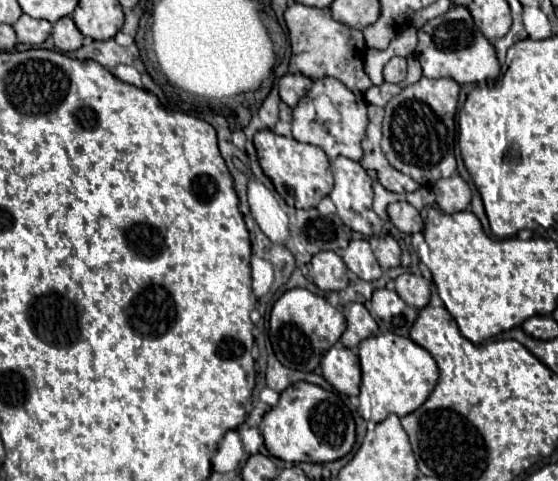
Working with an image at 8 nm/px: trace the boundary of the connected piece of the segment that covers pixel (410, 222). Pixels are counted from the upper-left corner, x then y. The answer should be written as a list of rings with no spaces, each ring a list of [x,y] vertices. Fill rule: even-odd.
[[[398,201],[398,203],[392,203],[388,205],[388,215],[390,215],[390,221],[406,235],[412,235],[412,233],[420,233],[424,223],[422,223],[422,217],[418,213],[418,209],[414,209],[410,203],[406,201]]]

